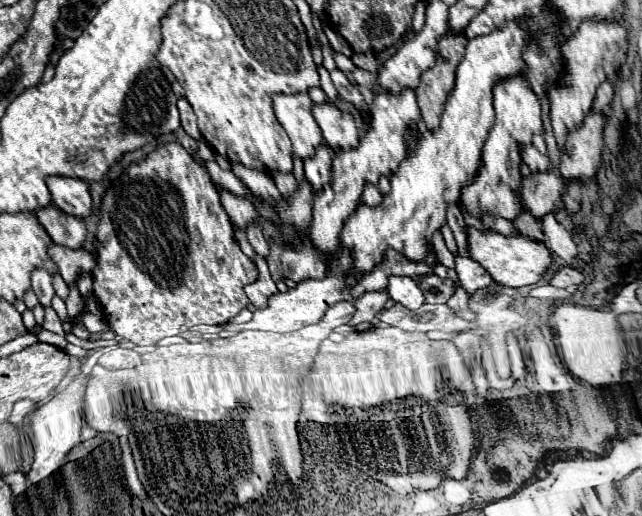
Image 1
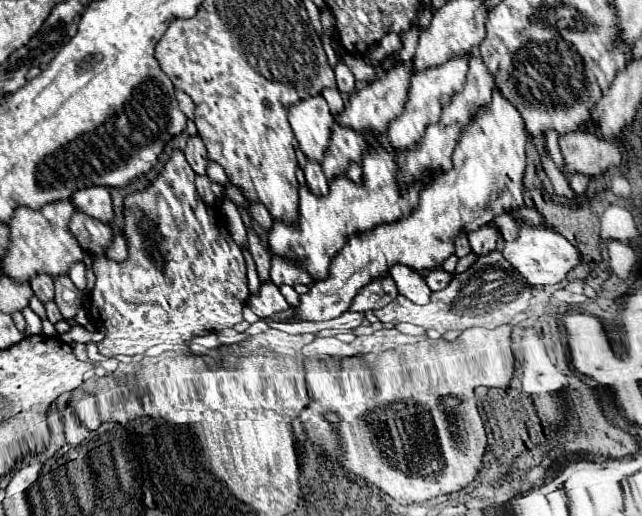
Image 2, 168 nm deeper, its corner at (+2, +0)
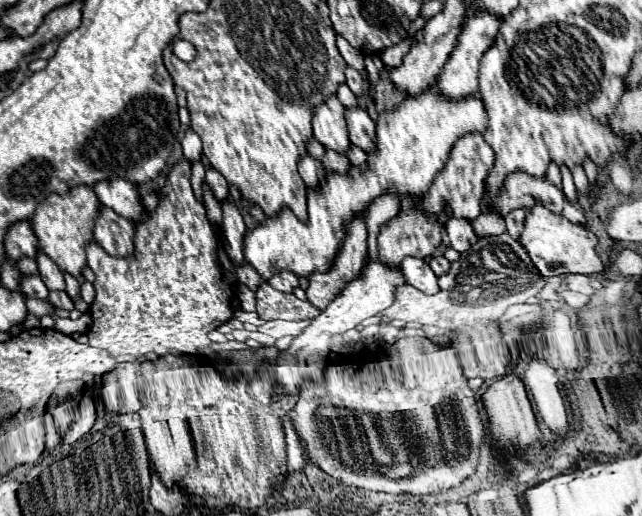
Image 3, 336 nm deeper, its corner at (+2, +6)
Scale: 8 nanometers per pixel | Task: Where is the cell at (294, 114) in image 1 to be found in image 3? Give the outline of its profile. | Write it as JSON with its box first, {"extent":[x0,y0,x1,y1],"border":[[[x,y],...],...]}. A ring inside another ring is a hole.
{"extent":[312,95,350,153],"border":[[[336,95],[328,97],[322,105],[314,107],[312,113],[312,133],[318,143],[326,149],[336,153],[346,153],[350,147],[346,121],[344,121],[344,107],[336,99]]]}

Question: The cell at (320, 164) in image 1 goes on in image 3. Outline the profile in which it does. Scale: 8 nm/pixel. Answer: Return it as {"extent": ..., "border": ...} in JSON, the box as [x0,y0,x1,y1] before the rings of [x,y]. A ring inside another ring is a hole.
{"extent":[346,107,374,149],"border":[[[360,107],[346,109],[346,123],[348,123],[348,137],[350,143],[360,149],[374,149],[374,121],[368,113]]]}

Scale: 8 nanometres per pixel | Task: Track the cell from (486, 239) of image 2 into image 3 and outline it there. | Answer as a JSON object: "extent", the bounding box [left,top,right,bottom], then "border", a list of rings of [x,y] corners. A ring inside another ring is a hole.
{"extent":[482,173,566,217],"border":[[[512,173],[504,179],[498,193],[482,197],[482,213],[496,213],[506,217],[510,211],[528,209],[530,205],[544,205],[552,213],[562,213],[566,197],[546,177],[536,179],[528,173]]]}

